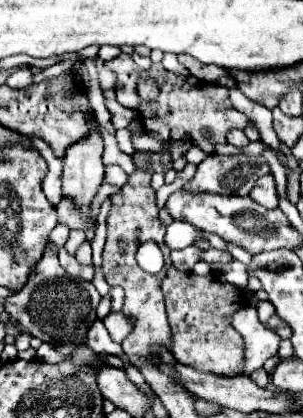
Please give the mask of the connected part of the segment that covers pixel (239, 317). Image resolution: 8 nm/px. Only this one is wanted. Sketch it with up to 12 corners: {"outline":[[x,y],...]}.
{"outline":[[252,306],[232,316],[244,338],[244,374],[278,352],[280,336],[260,324]]}

